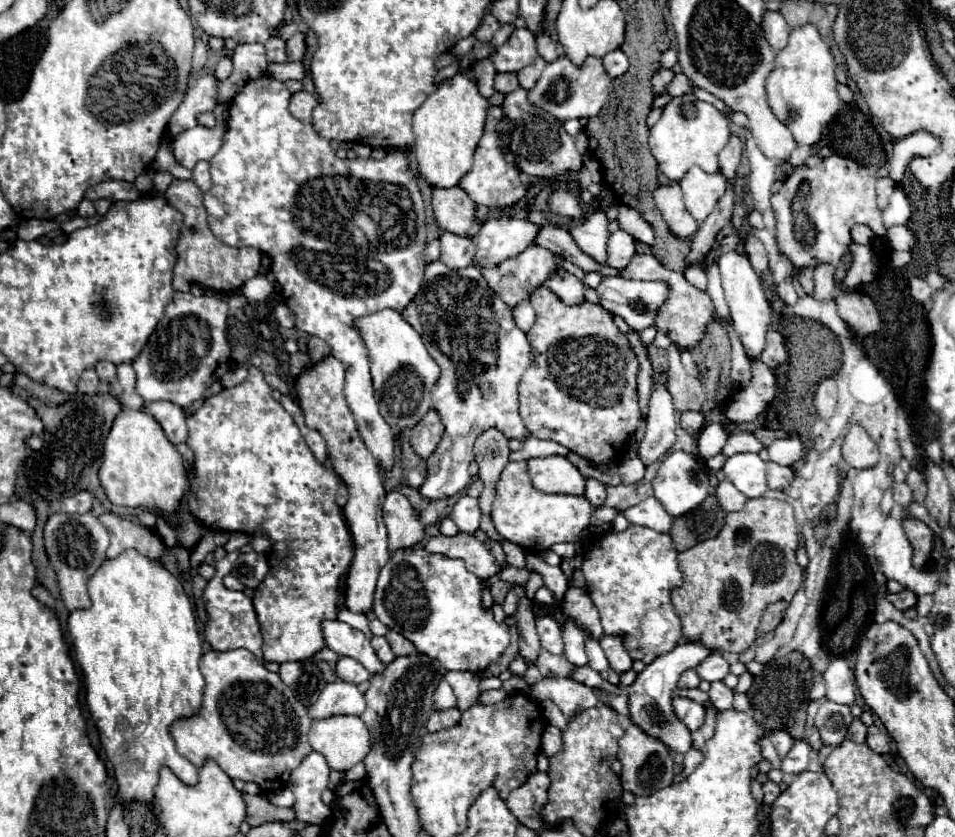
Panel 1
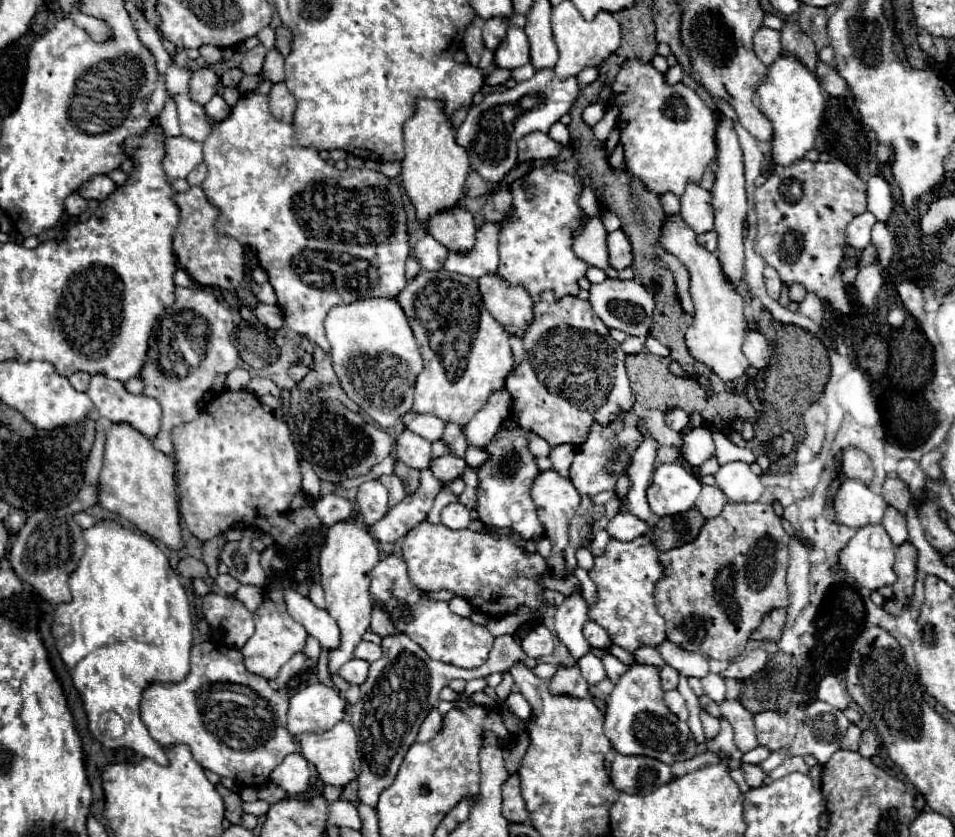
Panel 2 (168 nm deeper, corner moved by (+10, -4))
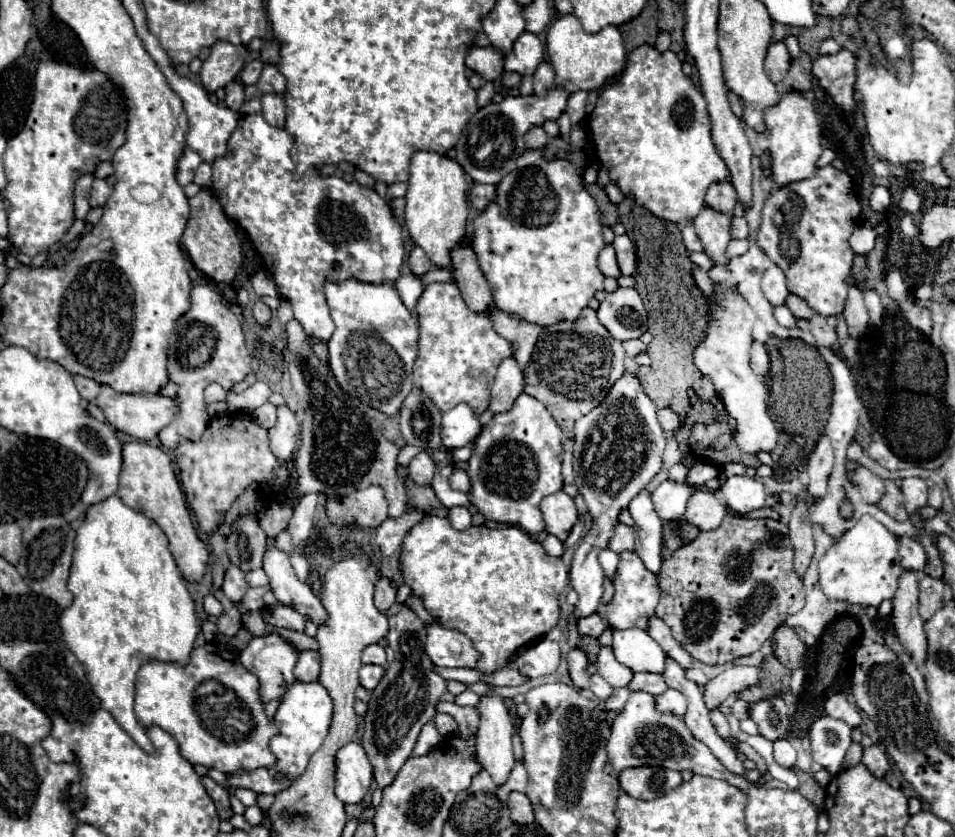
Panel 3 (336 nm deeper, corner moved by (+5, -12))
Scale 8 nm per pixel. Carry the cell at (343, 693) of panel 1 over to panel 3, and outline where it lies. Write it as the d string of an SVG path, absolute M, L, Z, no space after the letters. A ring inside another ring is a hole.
M292 683L284 691L284 701L274 715L274 721L280 735L270 739L270 751L276 755L278 763L270 769L270 773L276 777L286 775L290 779L298 779L304 773L310 757L318 751L328 735L332 721L332 699L320 683Z

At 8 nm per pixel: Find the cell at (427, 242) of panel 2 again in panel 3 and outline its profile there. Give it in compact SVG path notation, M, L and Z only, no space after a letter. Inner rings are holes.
M414 247L412 253L410 253L410 269L412 269L412 273L414 273L414 275L424 275L424 273L428 273L432 267L434 267L434 265L432 265L430 257L424 253L424 249Z

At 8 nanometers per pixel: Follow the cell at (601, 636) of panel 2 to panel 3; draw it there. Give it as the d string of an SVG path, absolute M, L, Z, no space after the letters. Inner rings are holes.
M590 615L590 617L584 617L578 621L578 633L580 635L588 635L588 637L598 639L604 633L604 629L606 627L598 615Z

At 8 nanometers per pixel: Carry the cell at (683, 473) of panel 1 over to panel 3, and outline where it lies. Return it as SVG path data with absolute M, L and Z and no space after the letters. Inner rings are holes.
M666 479L652 493L652 501L654 501L656 513L664 521L680 519L684 515L684 511L686 511L686 505L688 505L692 493L698 493L700 489L706 491L704 485L696 487L696 485L690 485L690 483L676 483L676 481Z

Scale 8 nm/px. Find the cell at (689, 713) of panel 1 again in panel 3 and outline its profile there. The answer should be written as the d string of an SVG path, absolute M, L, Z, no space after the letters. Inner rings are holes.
M668 689L666 693L658 695L656 697L656 707L660 711L668 711L668 713L674 713L678 717L682 717L686 713L686 701L684 701L684 695L676 689Z

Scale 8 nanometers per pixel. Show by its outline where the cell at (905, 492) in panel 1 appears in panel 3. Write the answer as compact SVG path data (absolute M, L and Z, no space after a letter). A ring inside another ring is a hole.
M900 537L898 543L900 543L900 557L902 557L904 569L922 571L926 565L926 553L922 545L912 537Z

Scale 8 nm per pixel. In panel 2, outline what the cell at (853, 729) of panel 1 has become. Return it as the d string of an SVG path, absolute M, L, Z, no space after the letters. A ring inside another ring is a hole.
M851 725L847 729L847 733L843 735L843 741L841 741L841 749L849 749L849 751L857 751L859 747L859 741L861 741L861 729L857 725Z

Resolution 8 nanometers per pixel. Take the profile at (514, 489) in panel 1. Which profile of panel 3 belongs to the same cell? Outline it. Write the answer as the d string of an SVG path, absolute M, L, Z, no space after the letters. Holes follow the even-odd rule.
M520 395L514 403L514 407L508 413L498 413L492 417L492 421L482 429L480 437L476 439L476 451L472 455L472 461L468 461L468 475L470 475L470 491L468 499L470 503L486 517L486 521L514 525L524 529L528 535L538 535L544 531L544 521L540 513L540 501L542 497L550 495L552 491L562 489L562 475L560 475L560 451L566 447L566 437L548 413L548 409L536 401L530 395Z

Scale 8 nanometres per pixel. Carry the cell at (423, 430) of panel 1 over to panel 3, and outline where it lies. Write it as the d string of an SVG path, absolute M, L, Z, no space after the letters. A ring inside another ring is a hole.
M426 451L418 453L418 455L410 461L410 465L408 465L408 475L410 475L410 479L416 481L418 485L430 485L432 477L434 477L434 471L436 471L434 461L428 457Z

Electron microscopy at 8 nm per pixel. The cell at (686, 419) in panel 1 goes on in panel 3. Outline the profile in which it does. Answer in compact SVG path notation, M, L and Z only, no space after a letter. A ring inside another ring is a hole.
M660 409L660 411L658 411L658 419L660 419L660 425L662 425L662 429L664 429L664 431L674 433L676 429L680 429L680 427L682 427L680 417L678 417L672 409Z

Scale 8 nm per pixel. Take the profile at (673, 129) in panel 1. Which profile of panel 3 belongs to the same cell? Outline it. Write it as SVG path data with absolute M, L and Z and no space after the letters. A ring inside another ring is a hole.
M650 45L634 49L622 75L600 93L588 117L588 135L590 131L610 181L660 219L672 223L694 219L704 207L706 189L728 177L710 137L704 95L682 73L682 63L672 51L658 53Z

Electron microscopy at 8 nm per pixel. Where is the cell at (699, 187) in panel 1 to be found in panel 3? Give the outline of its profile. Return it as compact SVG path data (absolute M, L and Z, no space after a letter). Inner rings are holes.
M704 205L704 209L694 217L694 229L704 245L704 251L718 263L724 265L728 259L724 257L726 245L732 239L730 237L730 217L726 213L716 213L710 205Z

